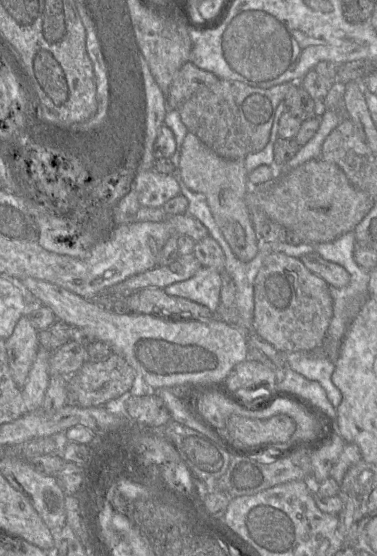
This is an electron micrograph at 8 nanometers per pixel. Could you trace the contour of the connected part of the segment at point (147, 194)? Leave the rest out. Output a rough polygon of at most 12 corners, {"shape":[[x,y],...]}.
{"shape":[[139,172],[133,181],[141,207],[161,208],[180,195],[172,175]]}

